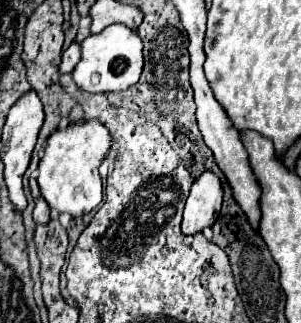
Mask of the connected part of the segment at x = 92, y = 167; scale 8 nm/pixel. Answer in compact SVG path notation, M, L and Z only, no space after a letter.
M99 121L71 123L67 129L55 131L49 141L43 159L39 161L39 189L43 199L57 213L69 213L81 217L101 203L103 185L99 177L99 163L111 145L109 131Z

